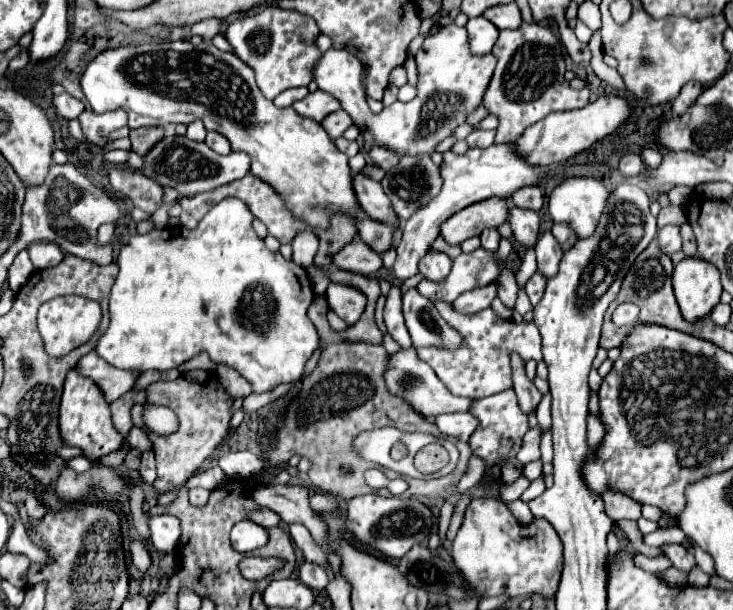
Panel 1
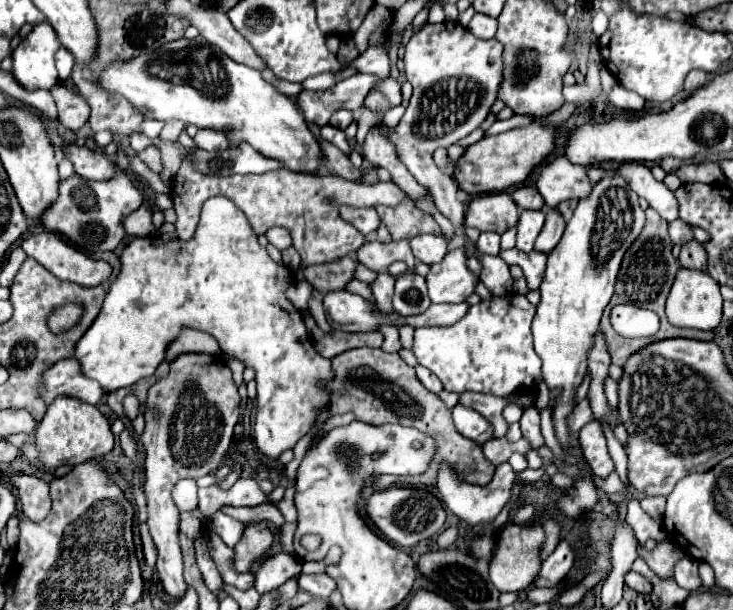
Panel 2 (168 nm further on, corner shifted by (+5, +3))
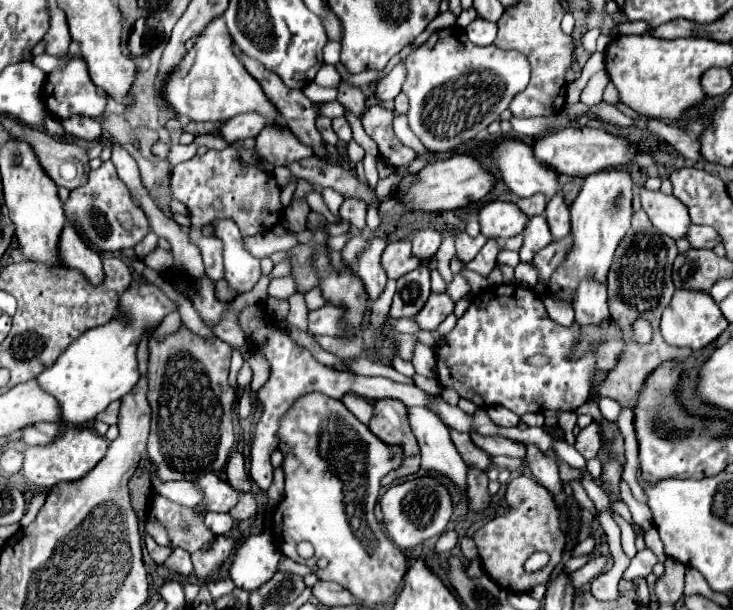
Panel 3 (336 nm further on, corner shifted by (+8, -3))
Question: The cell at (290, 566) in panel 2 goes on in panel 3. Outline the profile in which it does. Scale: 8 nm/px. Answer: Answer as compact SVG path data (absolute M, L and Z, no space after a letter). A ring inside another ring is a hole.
M272 533L250 535L232 559L230 579L240 589L256 591L272 579L278 569L280 555L280 547Z

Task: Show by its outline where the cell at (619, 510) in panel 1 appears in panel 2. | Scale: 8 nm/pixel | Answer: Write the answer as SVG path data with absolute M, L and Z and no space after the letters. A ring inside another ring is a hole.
M597 421L587 423L579 431L579 441L581 441L581 449L585 453L585 459L593 467L595 475L607 477L611 471L615 471L613 461L611 461L611 457L607 453L607 441L605 441L603 429L601 429L601 425Z

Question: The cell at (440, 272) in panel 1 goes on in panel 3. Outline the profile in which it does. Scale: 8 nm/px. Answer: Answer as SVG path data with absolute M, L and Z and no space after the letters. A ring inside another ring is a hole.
M422 229L412 237L412 255L422 261L430 261L440 247L440 233L434 229Z

